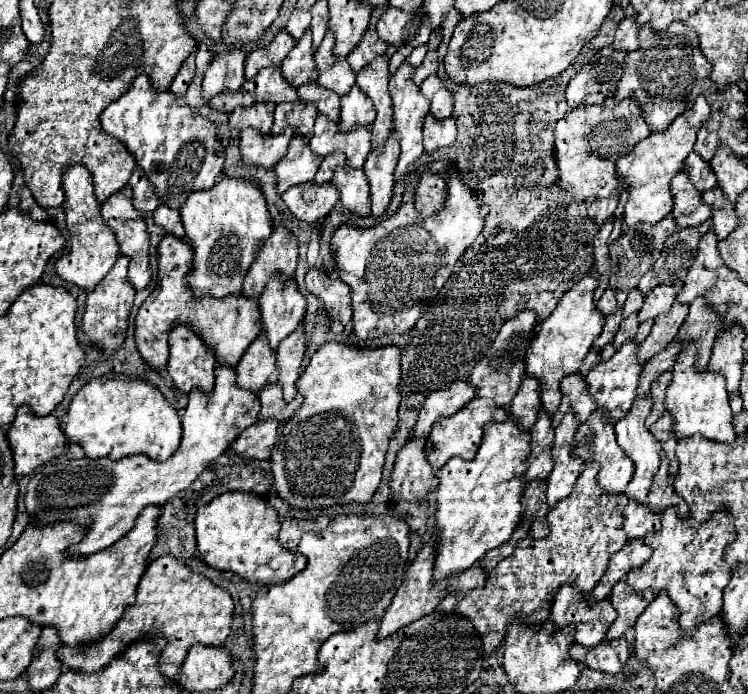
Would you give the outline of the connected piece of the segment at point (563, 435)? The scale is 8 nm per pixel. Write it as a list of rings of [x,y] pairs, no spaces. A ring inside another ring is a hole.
[[[570,408],[566,416],[562,418],[560,426],[556,426],[556,442],[552,446],[552,458],[554,458],[554,470],[548,476],[548,504],[554,506],[560,502],[568,492],[572,492],[576,478],[584,470],[584,460],[572,456],[574,450],[574,434],[578,430],[578,420],[574,416],[574,410]]]

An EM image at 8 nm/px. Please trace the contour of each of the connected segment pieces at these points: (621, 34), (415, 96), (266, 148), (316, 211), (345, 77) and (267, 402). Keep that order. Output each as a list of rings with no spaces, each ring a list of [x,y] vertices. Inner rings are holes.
[[[634,14],[634,16],[628,16],[628,18],[622,20],[622,24],[620,24],[618,30],[616,30],[616,38],[614,38],[612,46],[614,46],[614,48],[620,48],[620,50],[626,50],[626,52],[638,50],[640,42],[638,42],[636,14]]]
[[[406,60],[390,76],[390,96],[394,100],[394,130],[398,132],[400,146],[402,146],[400,160],[398,160],[398,166],[396,166],[396,178],[400,178],[406,172],[406,168],[414,160],[418,160],[424,152],[424,148],[422,148],[422,122],[424,122],[424,116],[430,110],[430,104],[428,104],[428,98],[422,96],[420,88],[412,82],[412,76],[414,76],[414,66],[410,66]]]
[[[288,126],[280,134],[262,134],[256,128],[242,130],[240,152],[246,164],[272,168],[286,152],[296,128]]]
[[[304,182],[282,194],[282,200],[290,208],[290,212],[298,220],[308,224],[314,224],[326,218],[328,212],[338,202],[338,198],[340,198],[340,192],[330,182],[322,186],[316,182]]]
[[[328,32],[324,36],[320,48],[316,48],[318,84],[344,96],[354,86],[356,74],[352,74],[352,68],[350,68],[346,58],[336,58],[332,54],[332,48],[334,48],[334,34]]]
[[[278,382],[274,384],[266,384],[266,388],[262,388],[258,392],[258,398],[262,402],[262,412],[260,412],[260,420],[264,418],[276,418],[280,422],[286,422],[294,410],[302,404],[302,396],[298,394],[294,400],[286,402],[282,396],[282,388]]]

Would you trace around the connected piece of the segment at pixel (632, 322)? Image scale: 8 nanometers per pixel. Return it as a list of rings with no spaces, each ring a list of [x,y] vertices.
[[[630,314],[630,316],[626,316],[626,318],[620,322],[620,330],[618,330],[618,334],[614,336],[614,348],[620,348],[620,344],[622,344],[624,340],[634,338],[634,336],[636,336],[636,330],[638,330],[638,324],[640,324],[638,314]]]

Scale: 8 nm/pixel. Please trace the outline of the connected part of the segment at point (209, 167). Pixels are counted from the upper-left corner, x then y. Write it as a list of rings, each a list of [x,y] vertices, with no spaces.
[[[136,76],[128,92],[102,112],[100,122],[106,134],[118,138],[134,154],[136,164],[156,186],[160,200],[176,210],[182,208],[192,192],[212,188],[222,174],[226,154],[218,126],[194,112],[182,96],[156,90],[148,76]]]

